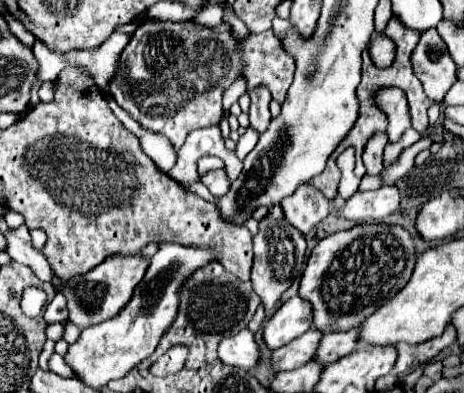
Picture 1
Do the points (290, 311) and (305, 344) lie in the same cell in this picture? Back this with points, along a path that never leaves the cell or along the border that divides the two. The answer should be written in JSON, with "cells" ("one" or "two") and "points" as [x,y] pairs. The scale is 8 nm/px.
{"cells":"two","points":[[273,350],[287,345],[290,341],[294,341],[296,337],[300,337],[300,335],[309,331],[312,327]]}

